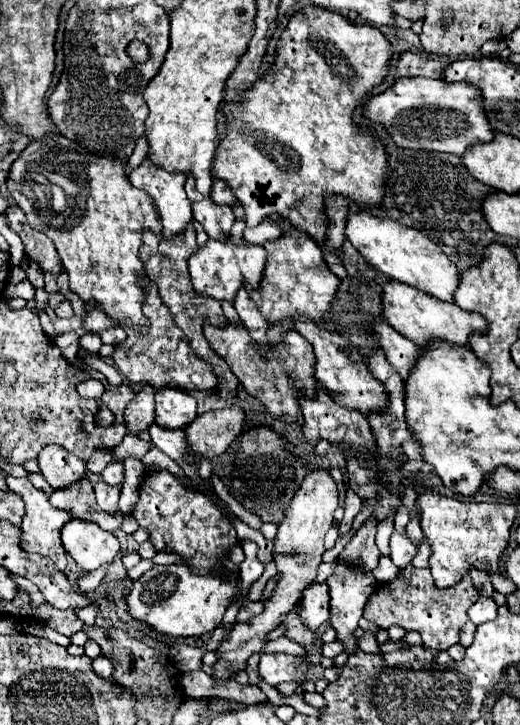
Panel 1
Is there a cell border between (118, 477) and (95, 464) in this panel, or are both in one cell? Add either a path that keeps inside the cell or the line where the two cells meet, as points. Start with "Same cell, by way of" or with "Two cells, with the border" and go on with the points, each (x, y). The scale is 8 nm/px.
Two cells, with the border (102, 475), (102, 471), (104, 471), (106, 465), (108, 465), (108, 463), (110, 463), (110, 461), (113, 460)

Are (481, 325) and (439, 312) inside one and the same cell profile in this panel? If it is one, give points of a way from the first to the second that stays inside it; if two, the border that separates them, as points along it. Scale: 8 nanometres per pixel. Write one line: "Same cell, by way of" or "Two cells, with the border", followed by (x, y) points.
Same cell, by way of (455, 313)

